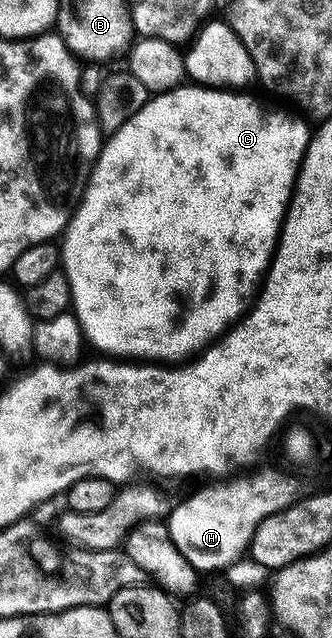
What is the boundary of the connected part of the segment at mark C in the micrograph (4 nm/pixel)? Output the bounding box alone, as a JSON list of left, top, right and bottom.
[60,87,312,362]

